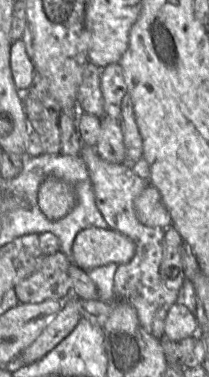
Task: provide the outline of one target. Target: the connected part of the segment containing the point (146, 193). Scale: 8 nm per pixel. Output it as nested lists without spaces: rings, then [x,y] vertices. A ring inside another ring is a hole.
[[[150,184],[135,199],[134,208],[138,220],[145,226],[166,230],[172,224],[159,191]]]

